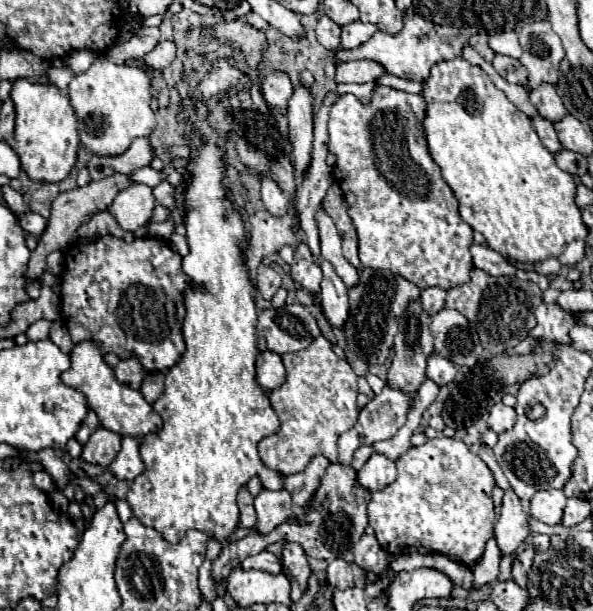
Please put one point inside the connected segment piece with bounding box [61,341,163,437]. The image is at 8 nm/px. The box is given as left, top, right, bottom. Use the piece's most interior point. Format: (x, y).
(120, 409)

